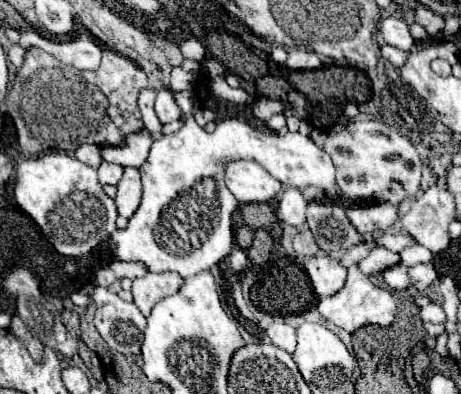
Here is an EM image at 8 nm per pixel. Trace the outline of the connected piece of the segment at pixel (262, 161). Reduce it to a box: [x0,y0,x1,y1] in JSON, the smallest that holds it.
[109,91,335,279]

